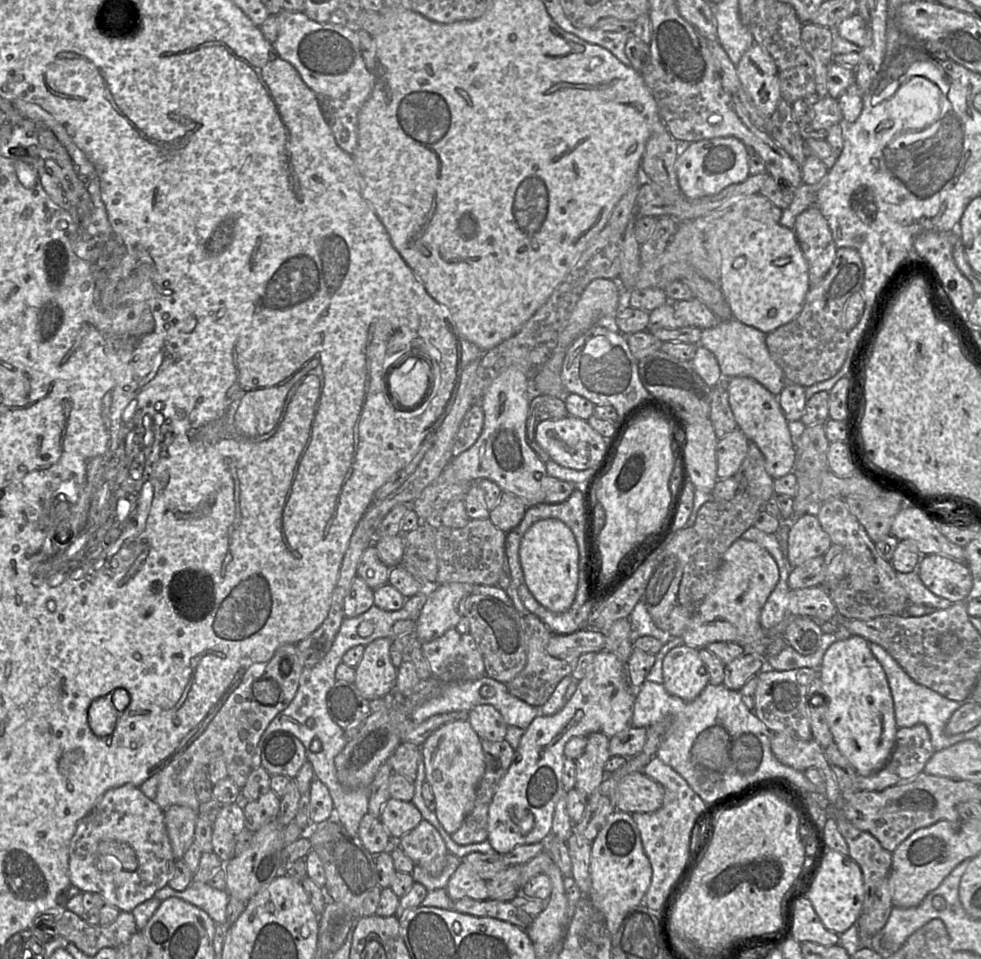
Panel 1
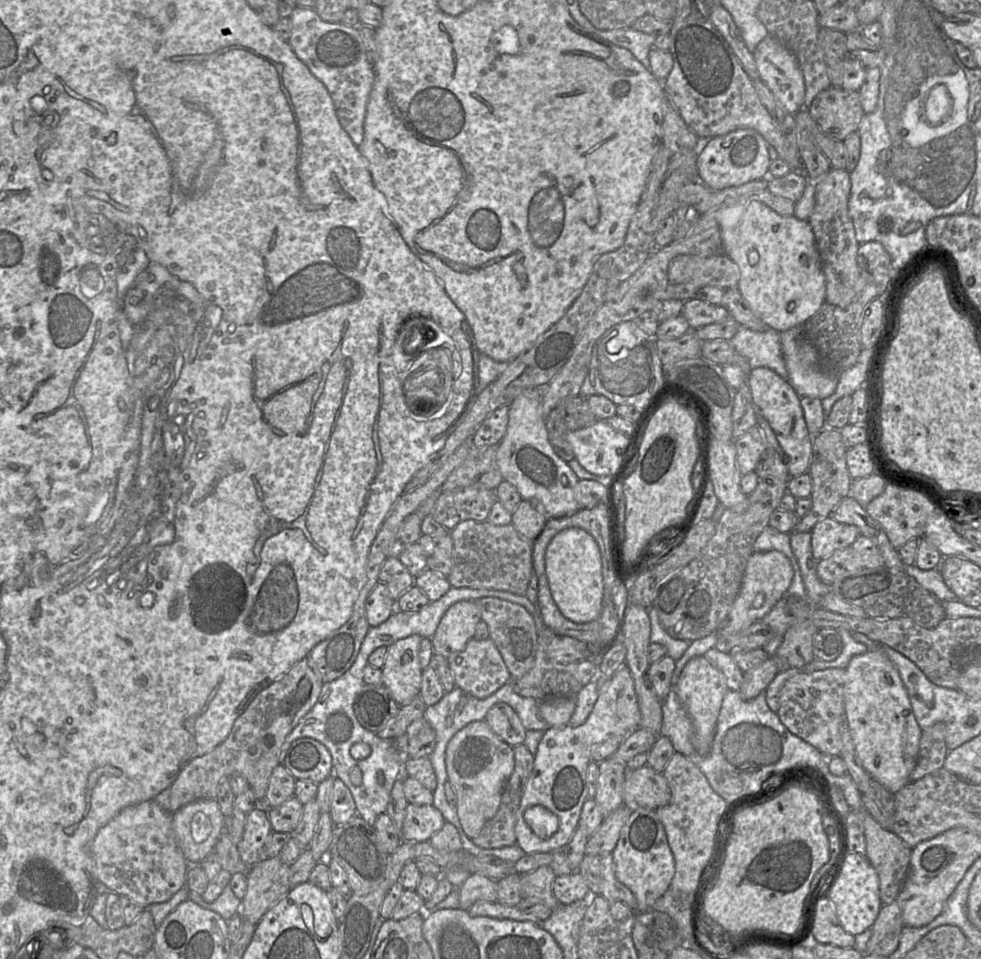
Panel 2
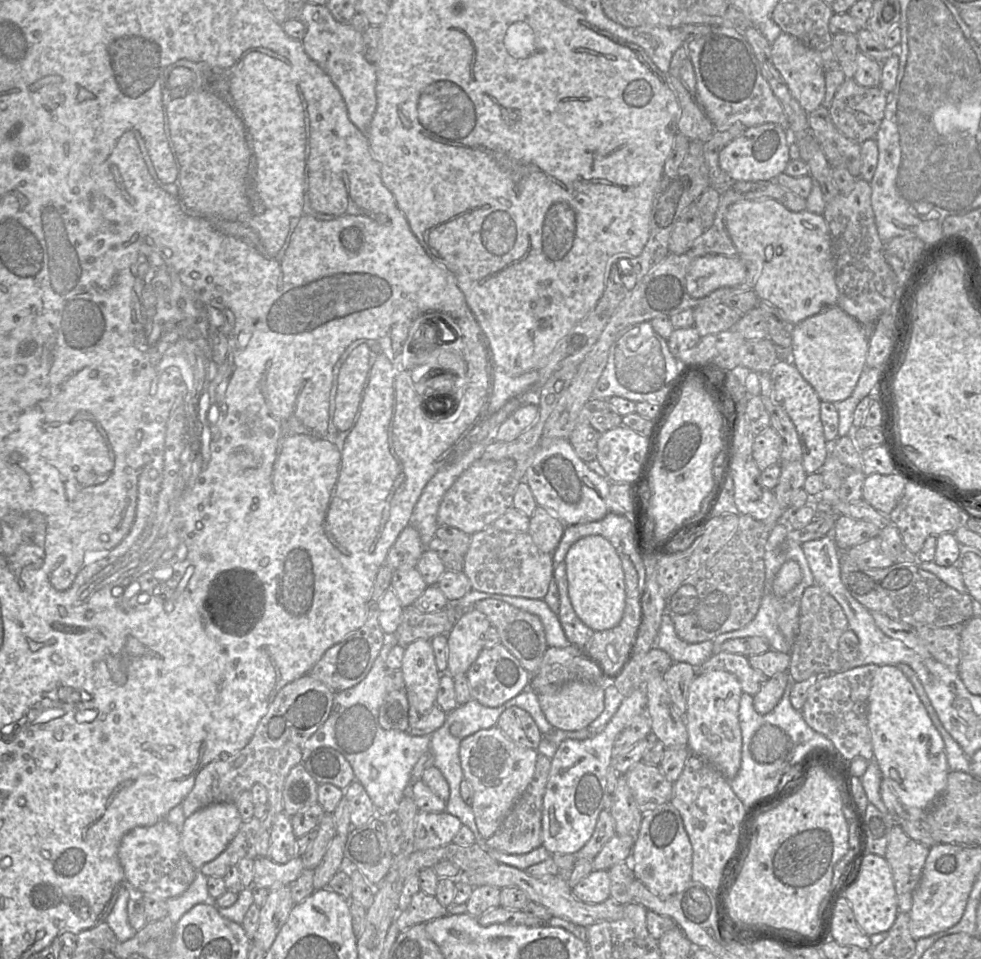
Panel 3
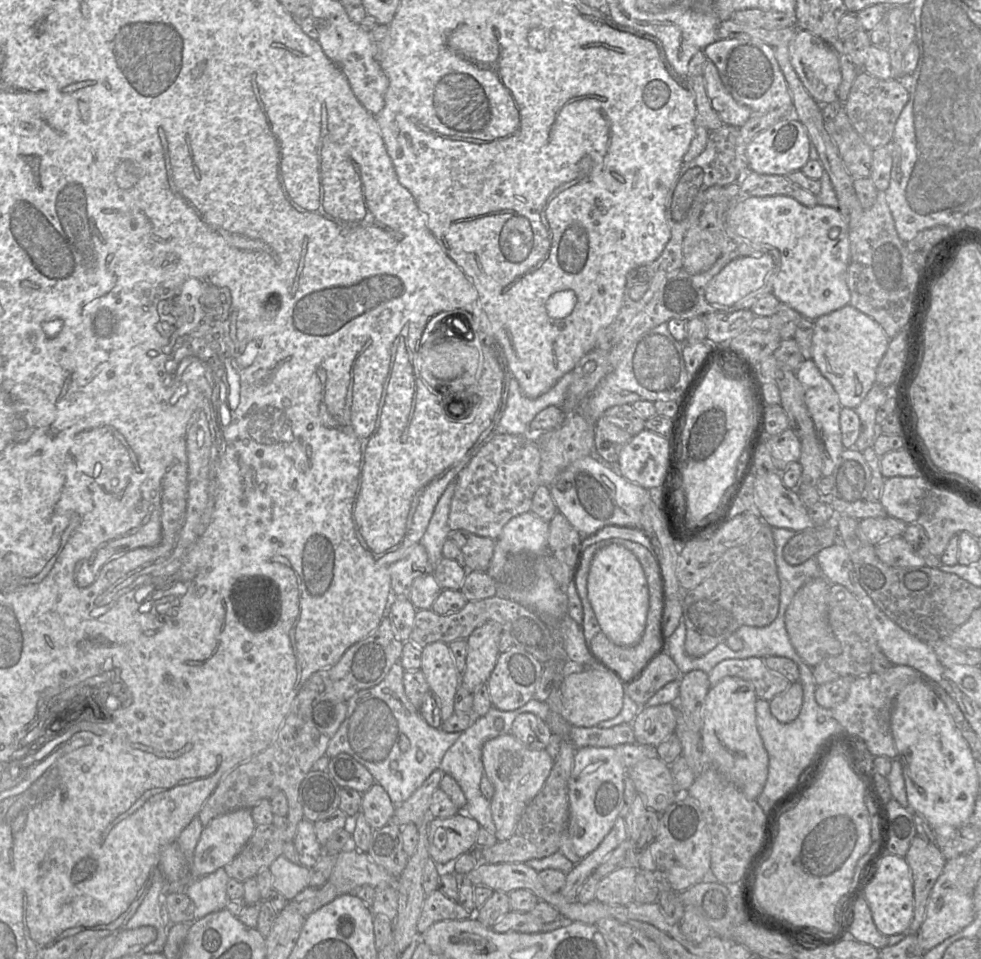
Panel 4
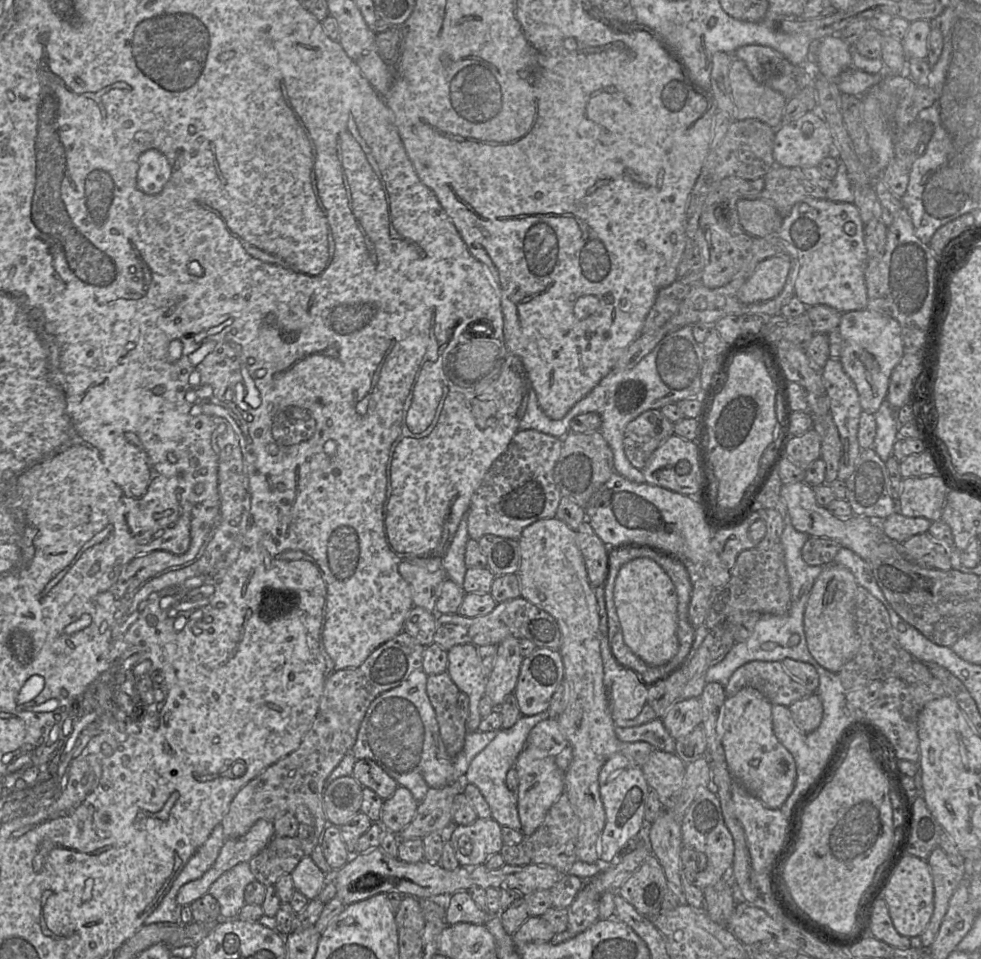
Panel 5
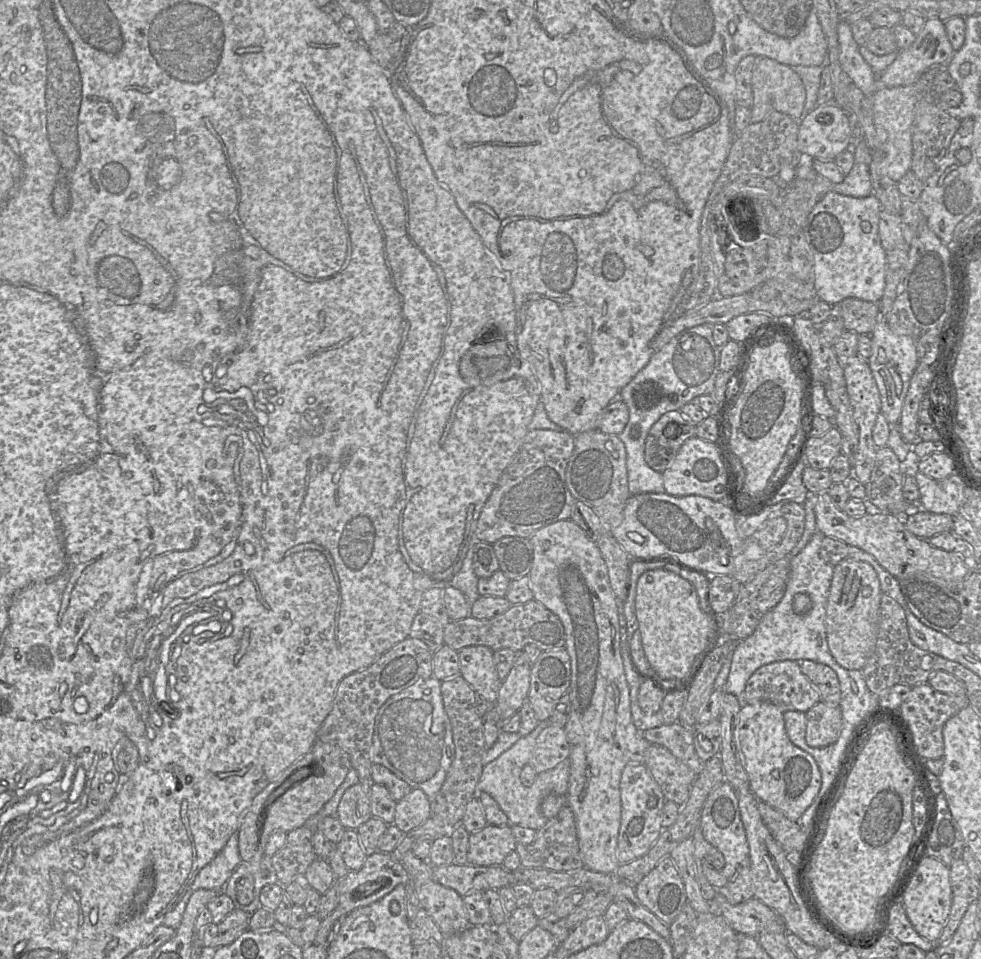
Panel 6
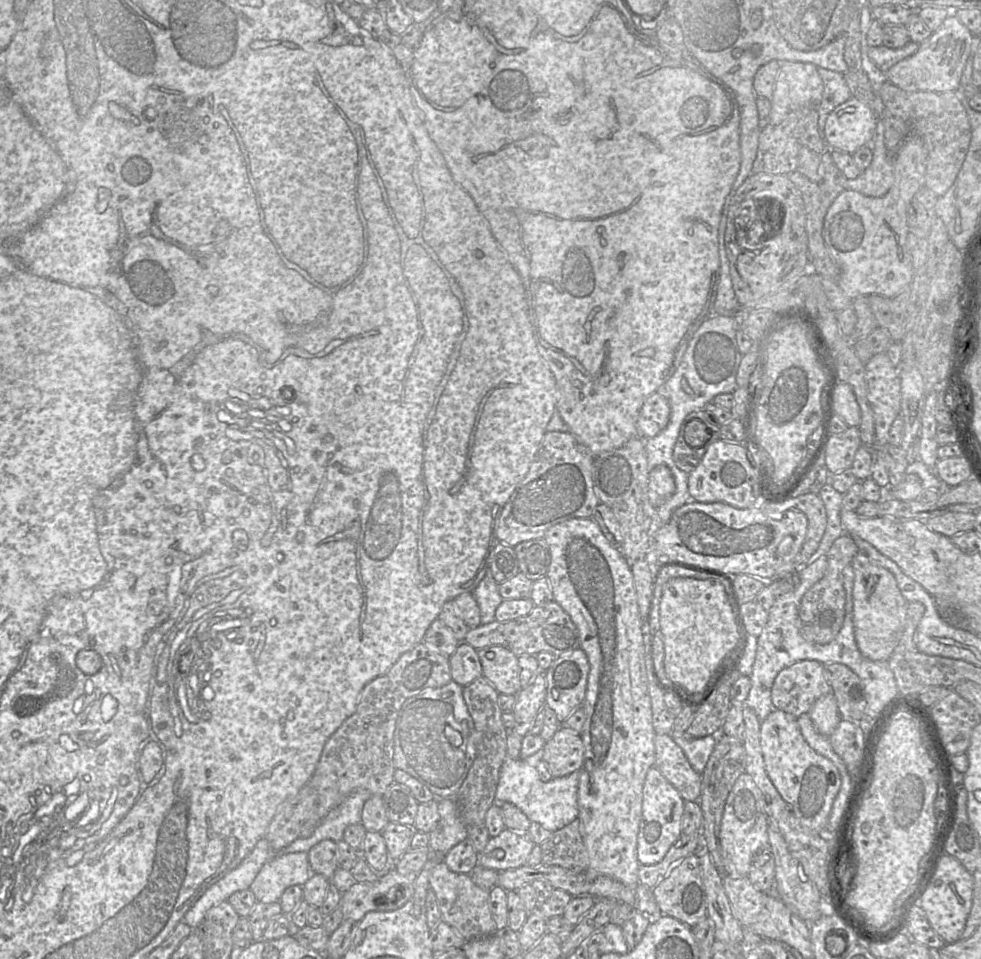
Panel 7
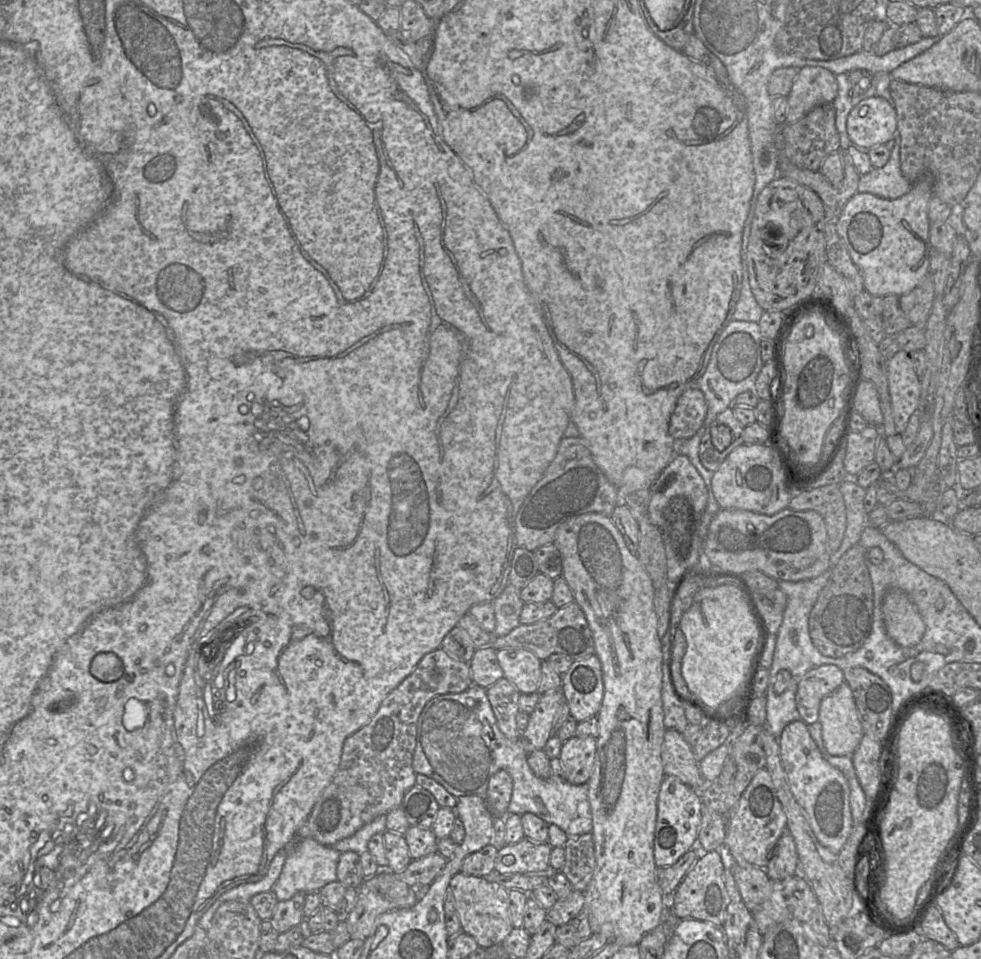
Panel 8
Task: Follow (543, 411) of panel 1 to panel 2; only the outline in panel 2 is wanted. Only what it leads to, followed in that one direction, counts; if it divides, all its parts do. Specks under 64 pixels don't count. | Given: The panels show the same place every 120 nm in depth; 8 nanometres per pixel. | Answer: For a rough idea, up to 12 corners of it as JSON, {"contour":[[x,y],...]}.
{"contour":[[585,397],[565,398],[545,420],[555,452],[575,459],[569,431],[598,421]]}

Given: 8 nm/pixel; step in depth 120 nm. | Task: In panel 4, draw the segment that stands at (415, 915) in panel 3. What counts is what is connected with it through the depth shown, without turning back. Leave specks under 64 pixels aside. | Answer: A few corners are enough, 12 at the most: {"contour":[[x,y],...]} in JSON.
{"contour":[[436,890],[417,923],[422,934],[436,922],[474,918],[474,911]]}

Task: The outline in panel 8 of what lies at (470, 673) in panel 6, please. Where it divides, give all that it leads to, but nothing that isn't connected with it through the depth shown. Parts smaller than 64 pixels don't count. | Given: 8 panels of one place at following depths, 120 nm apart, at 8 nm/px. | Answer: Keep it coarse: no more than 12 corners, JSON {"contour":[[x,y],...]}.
{"contour":[[499,649],[504,677],[520,693],[537,693],[542,661],[519,649]]}

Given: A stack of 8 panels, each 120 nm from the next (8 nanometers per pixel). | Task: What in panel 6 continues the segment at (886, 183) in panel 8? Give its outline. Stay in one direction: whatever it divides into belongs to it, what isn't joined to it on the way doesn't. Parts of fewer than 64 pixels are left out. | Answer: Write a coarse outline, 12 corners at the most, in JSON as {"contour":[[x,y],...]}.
{"contour":[[862,138],[855,161],[833,191],[856,198],[872,195],[871,154]]}

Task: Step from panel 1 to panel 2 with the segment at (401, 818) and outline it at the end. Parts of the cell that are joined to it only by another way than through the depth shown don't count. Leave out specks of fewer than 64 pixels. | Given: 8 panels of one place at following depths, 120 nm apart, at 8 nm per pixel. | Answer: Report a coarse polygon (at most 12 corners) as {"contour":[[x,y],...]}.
{"contour":[[409,803],[400,836],[429,842],[445,824],[435,807]]}

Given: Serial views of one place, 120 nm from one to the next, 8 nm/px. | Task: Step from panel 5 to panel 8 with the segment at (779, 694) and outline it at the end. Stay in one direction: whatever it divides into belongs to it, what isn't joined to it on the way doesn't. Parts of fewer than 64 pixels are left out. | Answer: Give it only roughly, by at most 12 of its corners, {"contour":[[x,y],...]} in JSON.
{"contour":[[825,664],[807,671],[795,696],[800,719],[817,722],[821,701],[843,682]]}

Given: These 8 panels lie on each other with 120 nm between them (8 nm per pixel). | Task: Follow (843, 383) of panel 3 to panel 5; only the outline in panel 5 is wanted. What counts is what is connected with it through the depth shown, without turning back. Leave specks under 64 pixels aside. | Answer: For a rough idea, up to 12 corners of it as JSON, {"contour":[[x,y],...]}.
{"contour":[[868,309],[842,314],[838,359],[874,414],[905,354],[901,327]]}

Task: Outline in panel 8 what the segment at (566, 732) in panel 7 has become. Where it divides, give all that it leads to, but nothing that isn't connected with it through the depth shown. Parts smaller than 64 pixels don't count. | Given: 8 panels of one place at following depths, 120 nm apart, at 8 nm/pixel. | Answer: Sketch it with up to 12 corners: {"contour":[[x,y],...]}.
{"contour":[[574,736],[561,745],[563,779],[587,785],[596,739]]}

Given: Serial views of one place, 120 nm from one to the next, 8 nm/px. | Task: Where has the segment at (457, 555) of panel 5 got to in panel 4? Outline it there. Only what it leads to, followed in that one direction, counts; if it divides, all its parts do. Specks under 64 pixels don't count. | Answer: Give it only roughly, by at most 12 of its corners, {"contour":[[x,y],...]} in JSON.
{"contour":[[456,479],[441,495],[421,539],[433,567],[444,558]]}

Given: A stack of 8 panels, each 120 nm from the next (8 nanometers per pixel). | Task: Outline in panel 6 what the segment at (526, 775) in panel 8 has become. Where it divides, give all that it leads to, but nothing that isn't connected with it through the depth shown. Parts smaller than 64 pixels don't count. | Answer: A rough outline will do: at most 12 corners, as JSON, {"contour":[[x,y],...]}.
{"contour":[[539,721],[484,765],[479,791],[494,798],[511,825],[534,830],[548,794],[567,795],[570,758],[524,785]]}

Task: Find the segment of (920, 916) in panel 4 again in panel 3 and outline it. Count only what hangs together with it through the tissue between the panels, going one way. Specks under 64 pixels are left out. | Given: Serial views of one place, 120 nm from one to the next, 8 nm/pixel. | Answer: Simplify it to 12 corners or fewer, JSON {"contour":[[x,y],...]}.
{"contour":[[899,826],[884,857],[901,912],[910,912],[929,848]]}

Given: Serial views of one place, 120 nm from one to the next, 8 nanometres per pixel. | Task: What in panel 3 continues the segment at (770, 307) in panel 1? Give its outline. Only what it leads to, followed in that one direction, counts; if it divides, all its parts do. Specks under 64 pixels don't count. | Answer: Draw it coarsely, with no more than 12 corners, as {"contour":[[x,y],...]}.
{"contour":[[737,201],[725,229],[762,302],[798,324],[837,306],[823,215]]}

